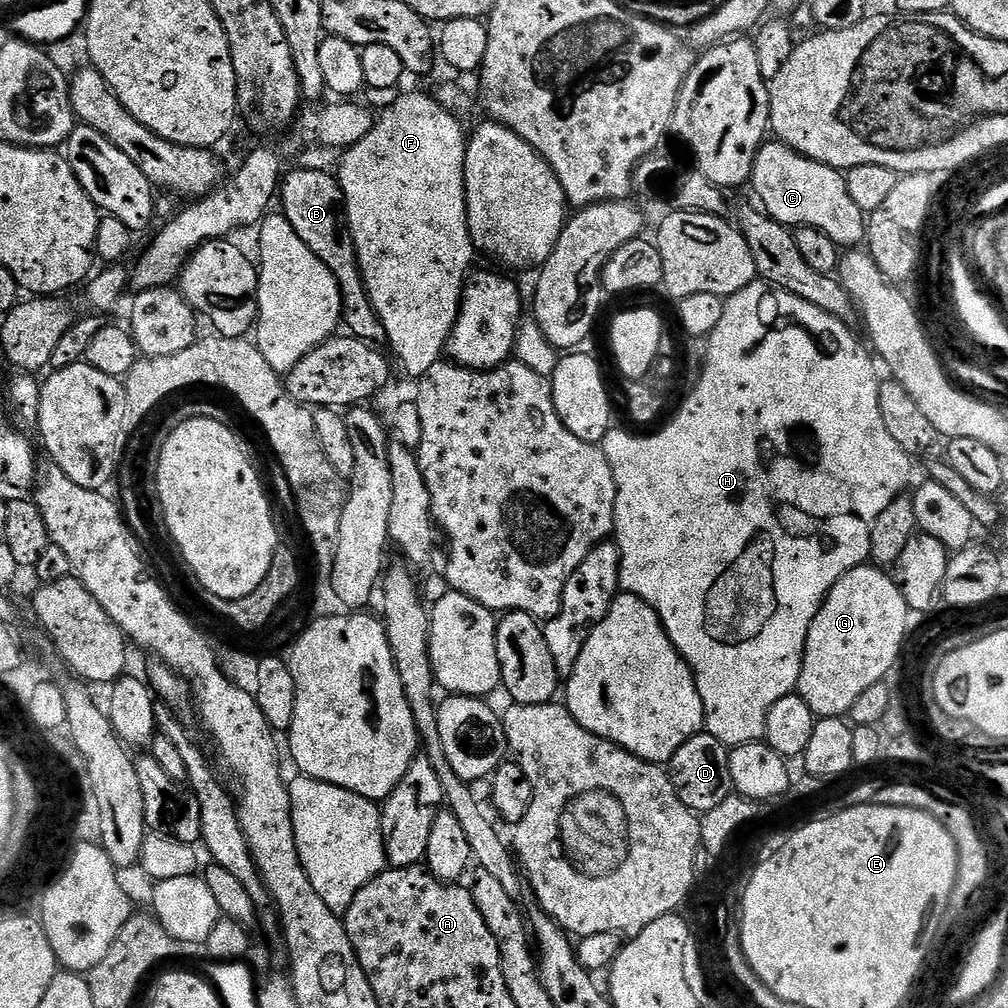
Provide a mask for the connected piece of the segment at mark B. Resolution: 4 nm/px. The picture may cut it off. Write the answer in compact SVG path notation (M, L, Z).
M300 168L283 177L278 189L279 203L284 203L283 219L314 250L314 254L334 274L340 287L342 305L342 324L357 340L367 340L380 346L387 341L386 326L373 306L364 285L364 271L360 268L360 259L356 253L356 244L346 223L346 205L344 189L337 177L328 172L319 172L316 168Z

